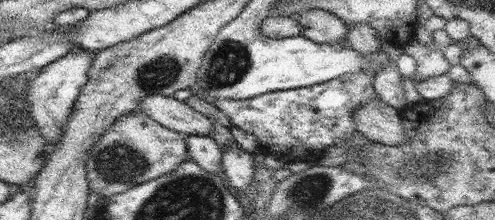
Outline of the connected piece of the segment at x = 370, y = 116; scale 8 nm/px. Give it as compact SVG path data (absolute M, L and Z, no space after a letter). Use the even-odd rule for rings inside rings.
M380 98L362 104L354 112L352 123L356 130L373 142L388 146L408 144L408 133L404 129L399 111L394 106L388 106Z

